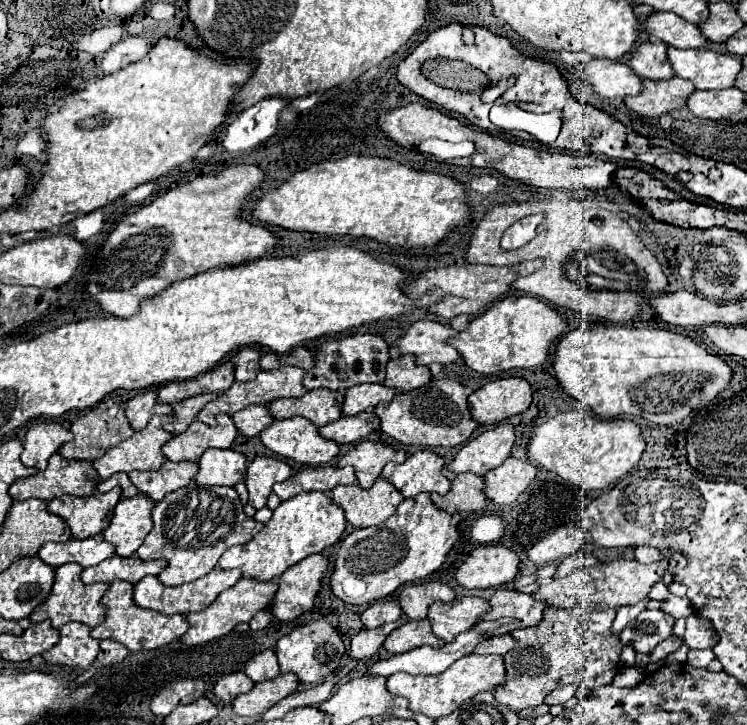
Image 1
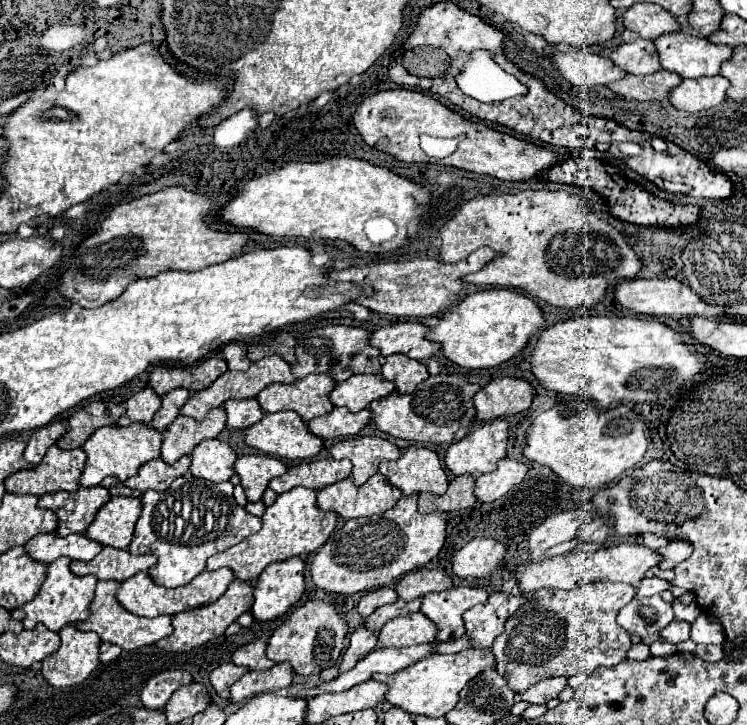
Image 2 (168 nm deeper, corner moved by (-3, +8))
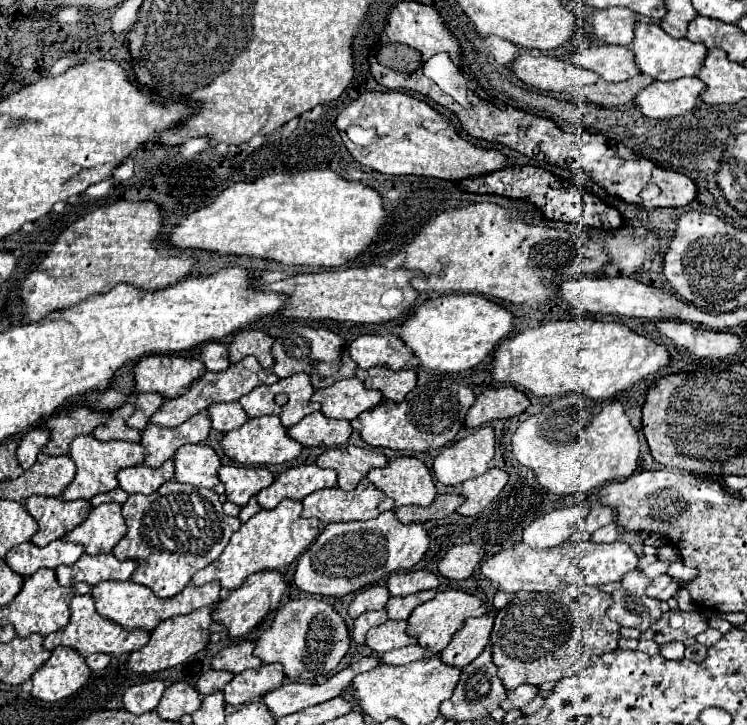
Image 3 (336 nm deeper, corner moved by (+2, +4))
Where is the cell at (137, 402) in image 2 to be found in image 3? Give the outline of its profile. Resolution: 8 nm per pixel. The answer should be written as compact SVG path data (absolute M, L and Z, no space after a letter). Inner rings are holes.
M123 404L119 408L115 408L111 412L111 420L107 420L105 424L97 426L93 430L93 436L101 442L109 442L109 440L125 440L125 442L139 442L141 440L141 432L135 428L129 428L125 424L127 416L131 416L135 404Z

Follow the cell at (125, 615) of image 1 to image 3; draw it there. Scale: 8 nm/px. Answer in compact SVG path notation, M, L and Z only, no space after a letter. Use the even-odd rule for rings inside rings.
M83 594L83 596L73 596L73 602L69 604L69 610L73 610L69 624L59 628L57 632L49 634L43 640L43 646L47 650L53 650L57 646L69 646L73 650L77 650L81 656L89 656L95 652L103 652L103 654L129 654L133 650L139 650L147 644L149 640L149 632L123 632L123 628L119 628L119 624L111 624L111 620L103 620L103 616L99 616L95 612L91 594Z

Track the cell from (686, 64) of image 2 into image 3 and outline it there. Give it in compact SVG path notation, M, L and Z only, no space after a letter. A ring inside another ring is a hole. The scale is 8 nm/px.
M637 22L635 24L635 36L631 42L631 52L635 56L635 64L637 68L651 76L653 80L677 80L683 76L695 76L695 72L699 72L701 64L703 64L703 56L707 52L705 44L699 42L691 42L687 38L673 38L667 36L657 24L649 24L649 22Z

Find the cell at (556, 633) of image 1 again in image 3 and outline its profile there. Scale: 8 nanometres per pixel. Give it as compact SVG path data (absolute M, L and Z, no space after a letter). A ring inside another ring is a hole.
M567 586L553 594L517 592L511 602L497 612L491 632L493 662L499 668L503 686L515 690L521 684L537 686L557 682L585 668L591 656L613 652L621 634L619 624L611 622L605 614L609 606L611 596L591 586Z

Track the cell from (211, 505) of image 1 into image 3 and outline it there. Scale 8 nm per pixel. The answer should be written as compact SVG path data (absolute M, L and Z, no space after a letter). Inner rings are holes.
M175 480L165 482L149 496L131 494L121 514L127 524L127 534L113 548L113 556L117 560L135 560L137 568L131 580L151 588L157 598L179 594L197 570L219 558L231 534L241 526L237 518L225 516L219 496L213 490L191 488Z

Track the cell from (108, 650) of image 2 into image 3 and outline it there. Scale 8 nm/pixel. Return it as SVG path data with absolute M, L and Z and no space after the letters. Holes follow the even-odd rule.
M91 654L91 656L87 656L85 660L87 660L87 666L89 666L91 670L103 670L103 668L109 664L111 656L109 656L109 654Z

